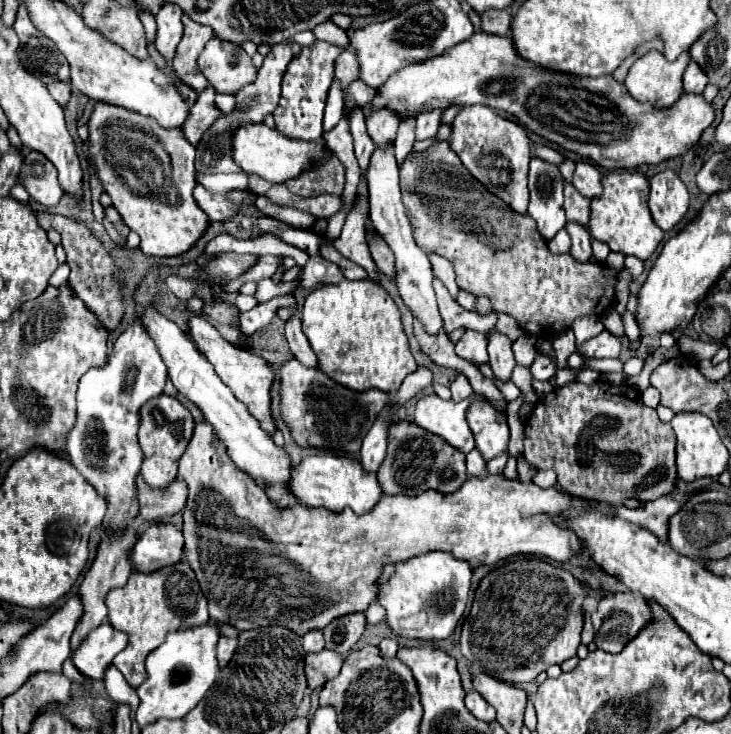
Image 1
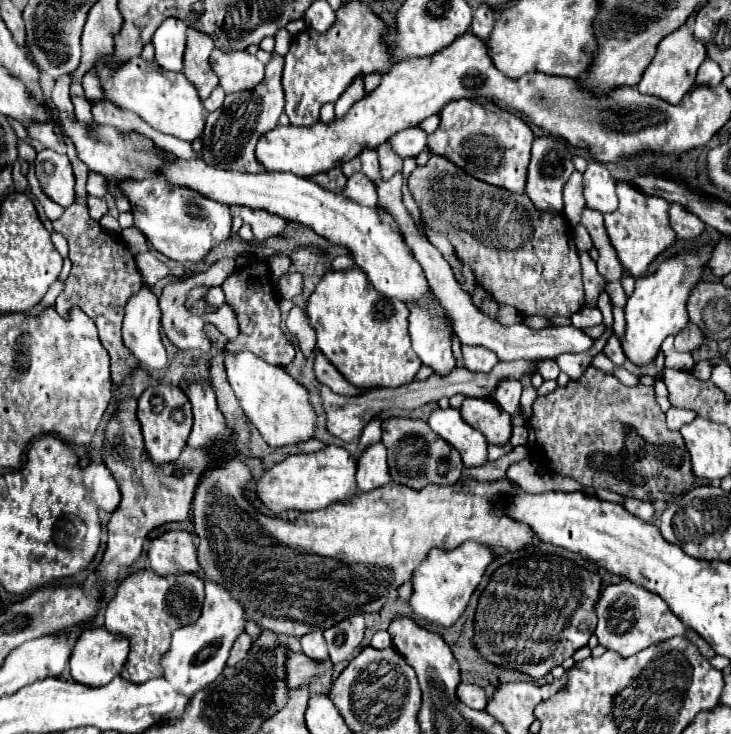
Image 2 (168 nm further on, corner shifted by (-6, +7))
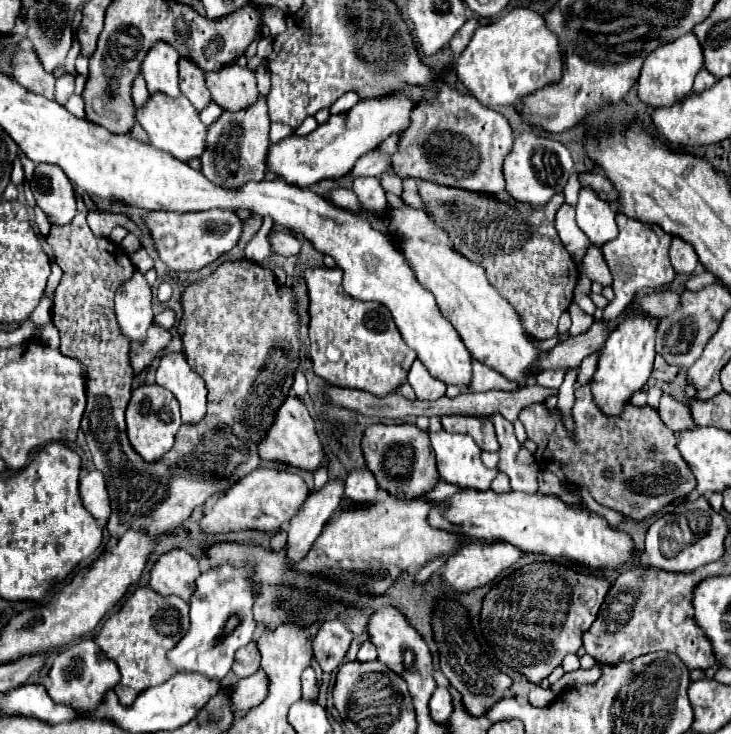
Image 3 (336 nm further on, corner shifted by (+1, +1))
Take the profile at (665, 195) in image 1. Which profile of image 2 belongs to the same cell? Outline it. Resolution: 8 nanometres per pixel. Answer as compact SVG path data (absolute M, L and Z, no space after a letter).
M671 204L669 218L671 228L675 230L679 240L695 240L705 230L705 224L693 212L685 210L685 206L681 204Z

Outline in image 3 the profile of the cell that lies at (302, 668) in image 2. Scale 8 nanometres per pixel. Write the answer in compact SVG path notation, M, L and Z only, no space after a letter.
M260 668L252 676L238 680L232 686L232 702L238 716L246 714L252 706L258 706L268 694L268 674Z

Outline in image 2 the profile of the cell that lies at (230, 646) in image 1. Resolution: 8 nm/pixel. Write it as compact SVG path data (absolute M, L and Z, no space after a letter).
M241 634L241 636L235 640L235 646L231 648L231 656L229 656L229 662L227 662L227 664L229 664L229 666L239 664L239 662L249 654L251 644L253 644L251 636L249 636L249 634Z

